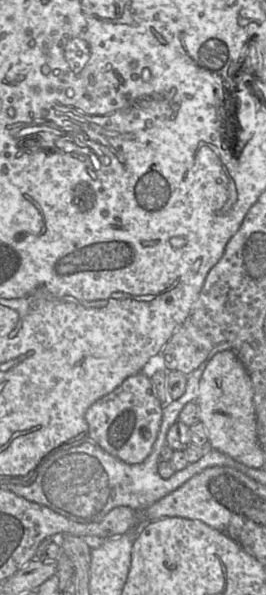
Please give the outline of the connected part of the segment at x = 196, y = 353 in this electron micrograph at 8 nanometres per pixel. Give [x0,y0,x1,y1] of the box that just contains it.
[161,316,214,376]

